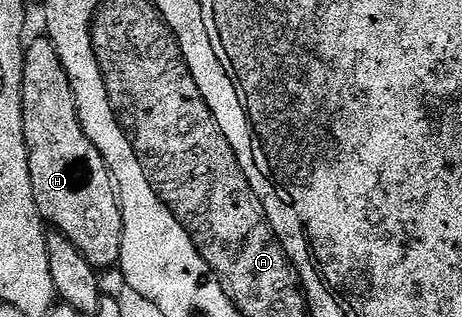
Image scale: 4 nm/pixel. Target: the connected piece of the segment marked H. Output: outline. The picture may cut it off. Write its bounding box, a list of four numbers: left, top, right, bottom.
[21,34,123,270]

